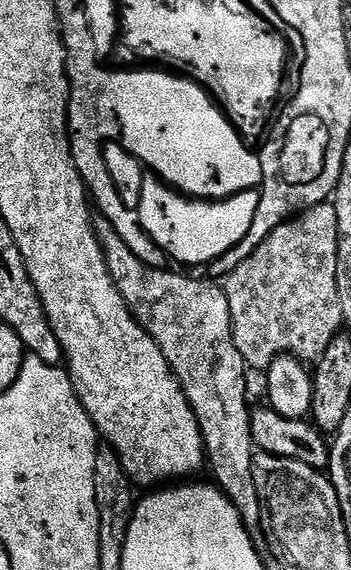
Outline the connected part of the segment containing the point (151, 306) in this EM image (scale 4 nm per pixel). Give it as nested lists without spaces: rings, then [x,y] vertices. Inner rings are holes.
[[[101,215],[93,218],[94,234],[98,242],[102,244],[104,259],[108,263],[110,278],[116,283],[124,303],[129,307],[130,313],[138,321],[148,335],[160,347],[164,359],[172,367],[172,371],[178,377],[182,390],[186,392],[188,403],[198,420],[198,426],[202,432],[202,447],[206,450],[208,469],[214,472],[213,484],[221,489],[222,494],[227,497],[240,511],[240,519],[246,530],[250,532],[252,543],[259,551],[265,550],[268,545],[268,537],[264,529],[264,510],[260,493],[256,491],[256,479],[252,475],[252,463],[256,446],[252,439],[250,430],[250,415],[252,405],[246,402],[246,373],[248,366],[246,360],[236,351],[236,339],[232,327],[232,311],[228,307],[228,295],[225,288],[217,280],[205,279],[201,281],[198,277],[185,277],[182,273],[165,273],[154,265],[145,265],[120,239],[116,227]]]

